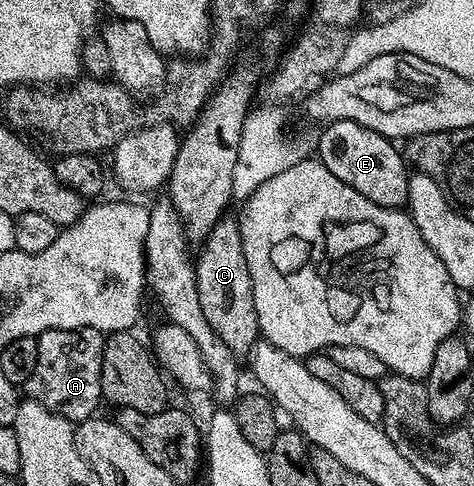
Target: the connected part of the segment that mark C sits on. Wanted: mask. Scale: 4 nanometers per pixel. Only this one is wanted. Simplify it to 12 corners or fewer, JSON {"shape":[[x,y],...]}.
{"shape":[[237,217],[205,236],[195,264],[215,335],[248,354],[261,328]]}

